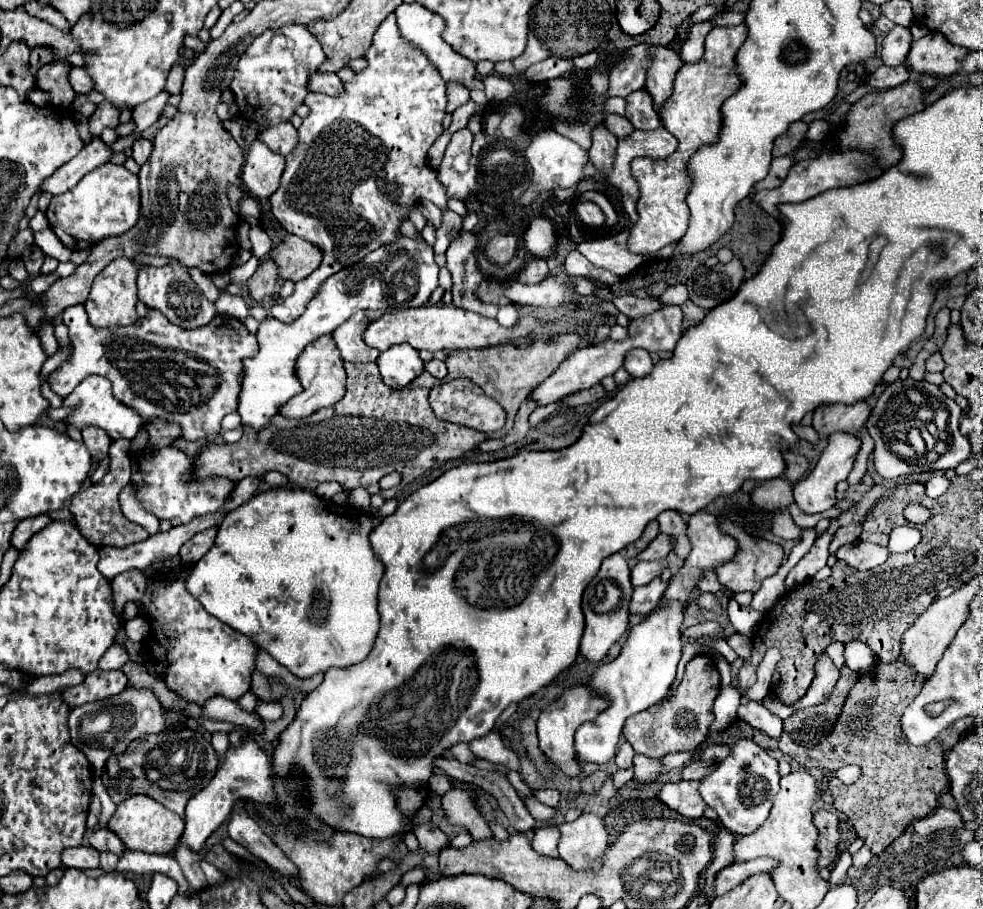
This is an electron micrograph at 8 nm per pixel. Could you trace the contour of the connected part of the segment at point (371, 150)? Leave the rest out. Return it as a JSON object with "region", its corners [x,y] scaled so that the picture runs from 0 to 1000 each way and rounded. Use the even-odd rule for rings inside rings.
{"region":[[[396,15],[392,24],[379,37],[379,46],[369,62],[373,73],[361,81],[357,90],[349,90],[351,101],[347,106],[318,103],[310,106],[314,125],[308,130],[308,136],[302,141],[304,156],[298,169],[292,172],[292,183],[286,196],[286,205],[274,218],[280,240],[288,246],[294,257],[314,264],[318,271],[327,273],[329,286],[327,293],[316,299],[312,306],[300,310],[300,319],[294,328],[282,330],[274,337],[272,348],[288,352],[290,356],[302,352],[312,332],[322,321],[325,312],[331,310],[337,301],[363,290],[371,279],[398,268],[406,260],[406,249],[416,238],[416,229],[426,220],[434,218],[445,229],[455,229],[453,207],[445,198],[445,187],[438,185],[434,165],[451,147],[453,130],[453,88],[449,88],[445,75],[436,70],[436,64],[420,53],[404,31],[402,15]],[[384,198],[392,198],[392,207],[384,207]]]}

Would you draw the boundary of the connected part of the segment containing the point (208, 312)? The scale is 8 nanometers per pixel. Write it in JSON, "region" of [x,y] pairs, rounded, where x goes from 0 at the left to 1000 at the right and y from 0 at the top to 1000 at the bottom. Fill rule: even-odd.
{"region":[[[174,286],[174,290],[166,295],[143,293],[139,304],[139,319],[141,319],[141,332],[145,332],[150,339],[162,341],[174,356],[180,356],[182,361],[188,361],[188,363],[204,361],[223,345],[221,339],[211,328],[202,328],[200,312],[194,308],[194,304],[180,286]]]}

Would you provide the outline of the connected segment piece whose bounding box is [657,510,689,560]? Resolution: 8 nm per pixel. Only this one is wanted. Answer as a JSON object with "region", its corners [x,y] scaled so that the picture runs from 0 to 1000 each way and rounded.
{"region":[[[677,561],[672,563],[672,568],[668,568],[670,574],[670,583],[679,590],[683,590],[685,594],[685,607],[689,609],[689,614],[697,616],[697,612],[701,609],[701,592],[699,592],[699,574],[693,570],[691,563],[687,561]]]}

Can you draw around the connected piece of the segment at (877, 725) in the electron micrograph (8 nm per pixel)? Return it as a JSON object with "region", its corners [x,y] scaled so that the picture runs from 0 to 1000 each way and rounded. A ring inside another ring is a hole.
{"region":[[[917,728],[908,730],[892,730],[892,735],[886,741],[880,741],[874,746],[870,757],[866,759],[860,779],[847,801],[847,805],[829,823],[821,825],[819,821],[809,818],[803,807],[797,807],[792,812],[792,825],[803,829],[807,836],[811,836],[817,845],[835,845],[835,847],[847,847],[847,843],[858,843],[858,840],[872,840],[878,847],[876,858],[870,865],[864,865],[862,869],[854,871],[856,876],[846,876],[849,889],[854,893],[860,893],[864,904],[870,909],[872,920],[880,922],[880,928],[886,933],[890,942],[894,942],[910,922],[915,922],[929,902],[945,898],[953,887],[955,887],[955,876],[963,869],[965,858],[961,851],[961,827],[963,821],[969,821],[976,814],[976,805],[969,805],[972,801],[976,803],[976,796],[969,796],[965,803],[965,810],[953,810],[953,814],[947,814],[943,821],[929,821],[925,814],[921,814],[921,807],[917,803],[917,785],[919,781],[929,772],[931,763],[935,763],[939,750],[937,746],[929,746],[927,739],[921,735]]]}

